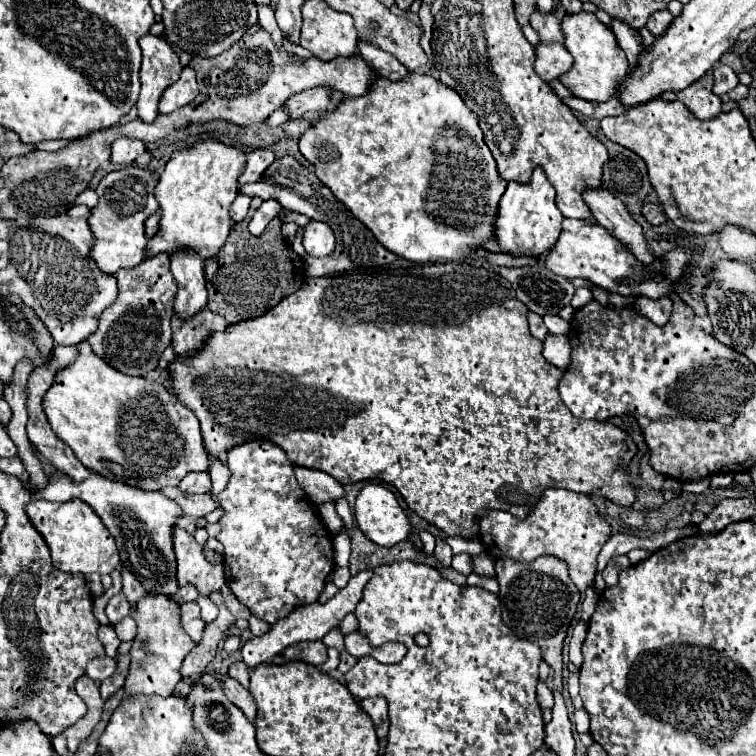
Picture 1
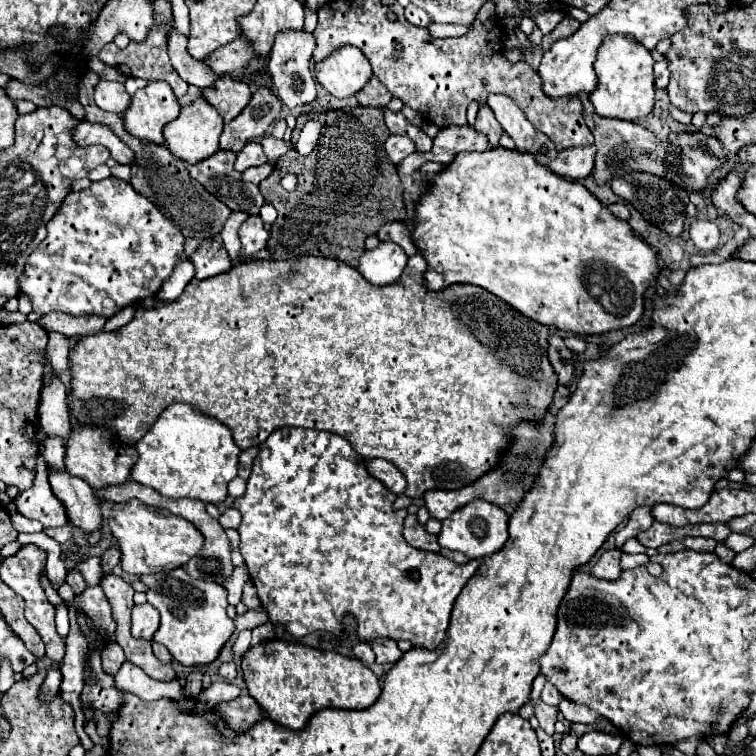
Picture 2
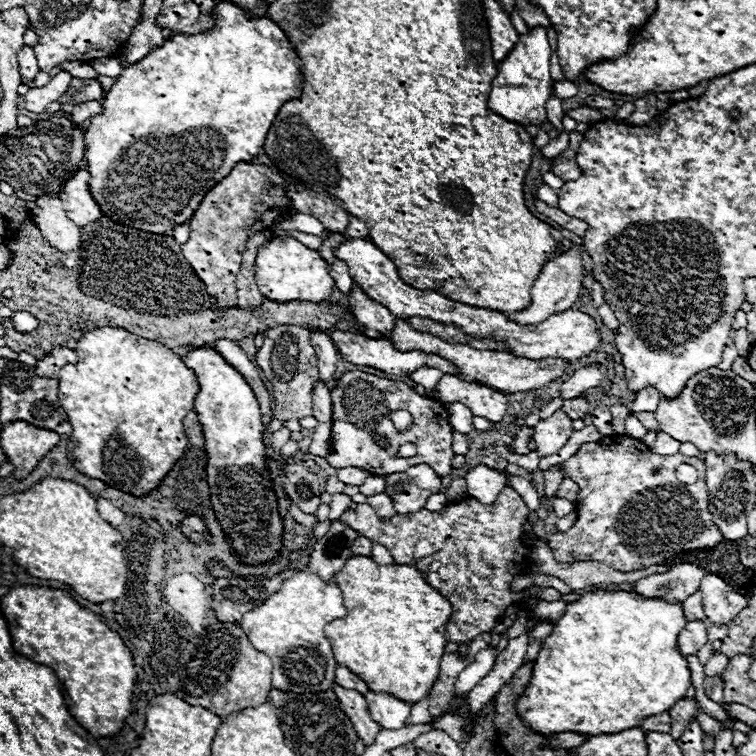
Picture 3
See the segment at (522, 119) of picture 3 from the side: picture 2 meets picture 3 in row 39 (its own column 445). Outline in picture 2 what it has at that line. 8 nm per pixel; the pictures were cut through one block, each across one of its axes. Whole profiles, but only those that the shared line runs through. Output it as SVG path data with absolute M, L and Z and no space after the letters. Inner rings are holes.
M482 498L472 500L470 504L466 504L464 508L460 508L458 512L454 512L450 518L446 518L442 522L442 530L438 534L438 544L442 548L450 548L450 550L458 550L462 552L466 558L484 558L490 554L496 554L508 540L508 520L510 516L496 504L484 502Z

